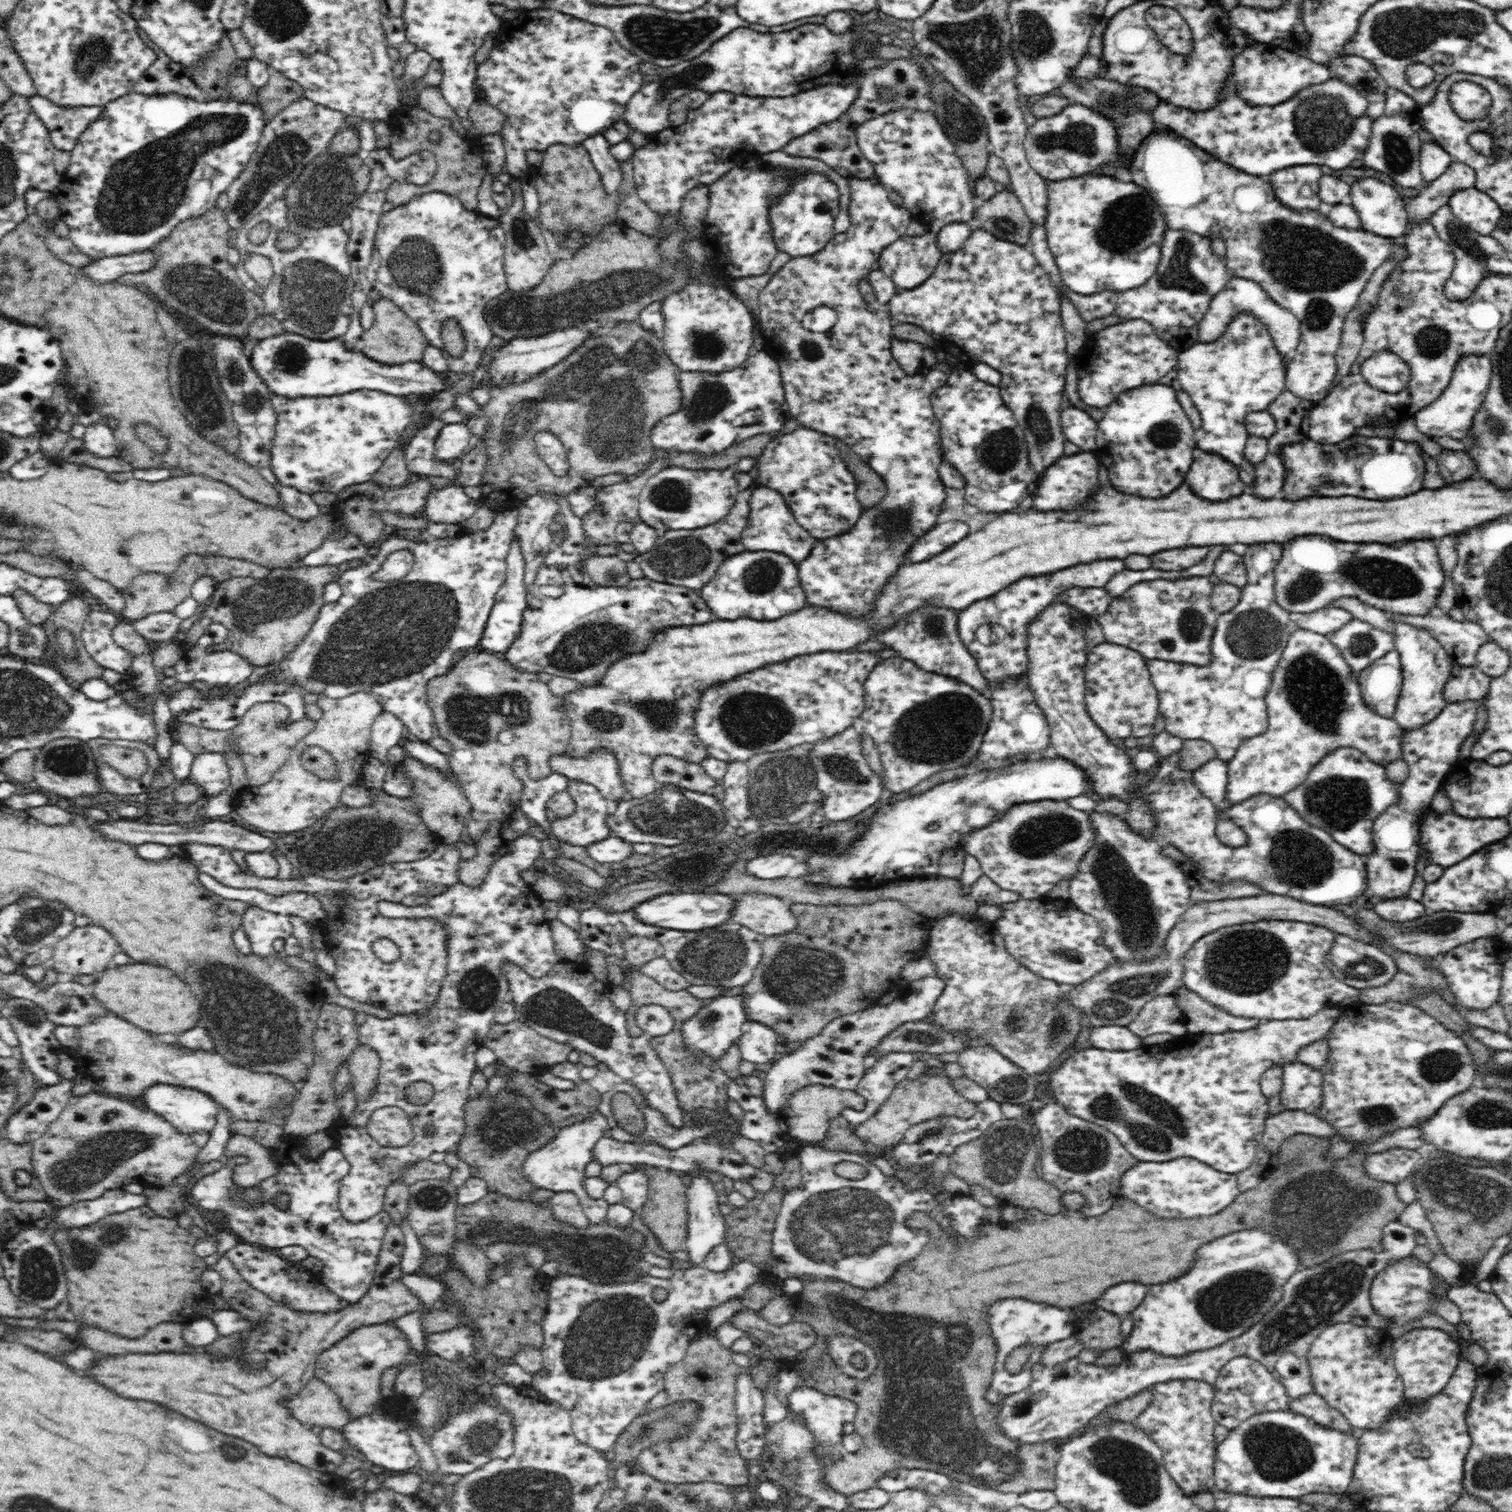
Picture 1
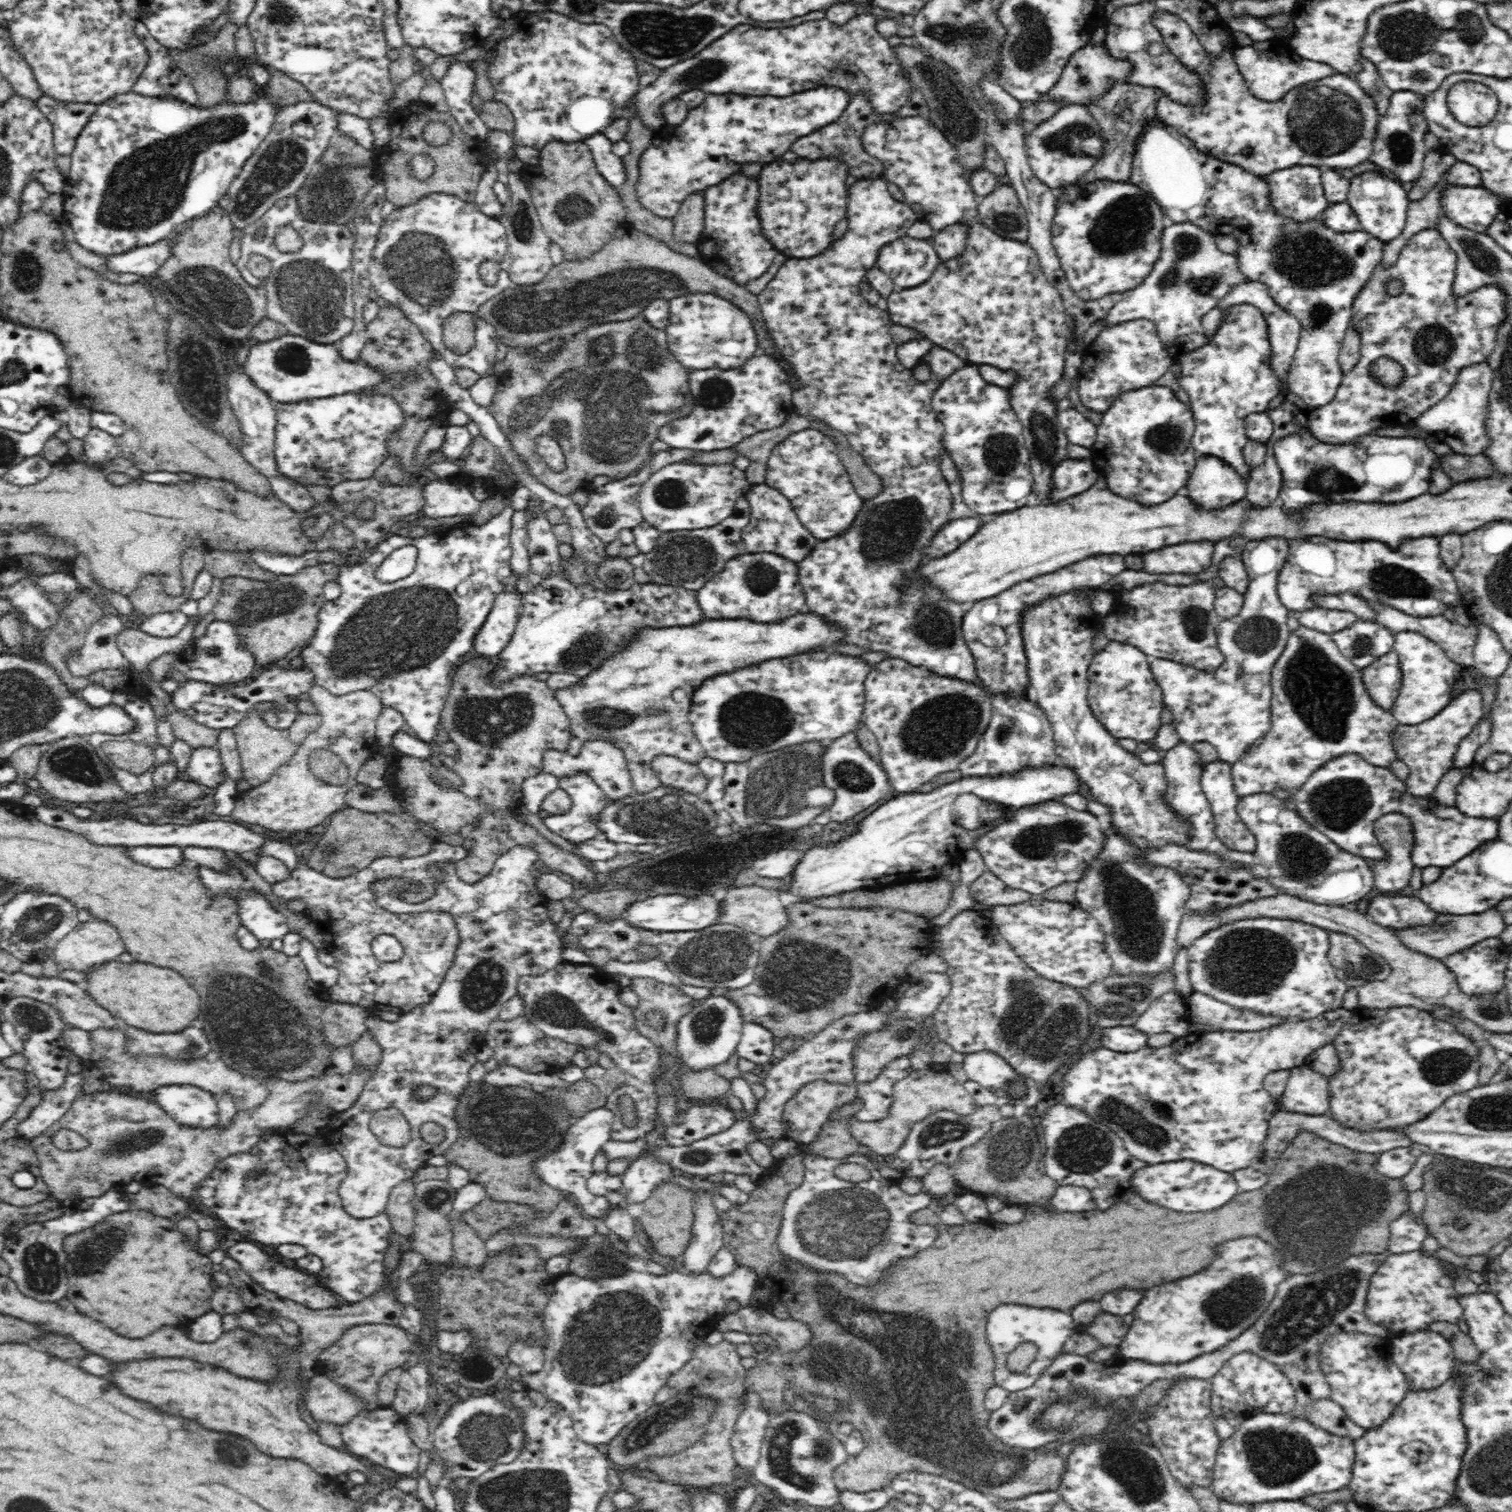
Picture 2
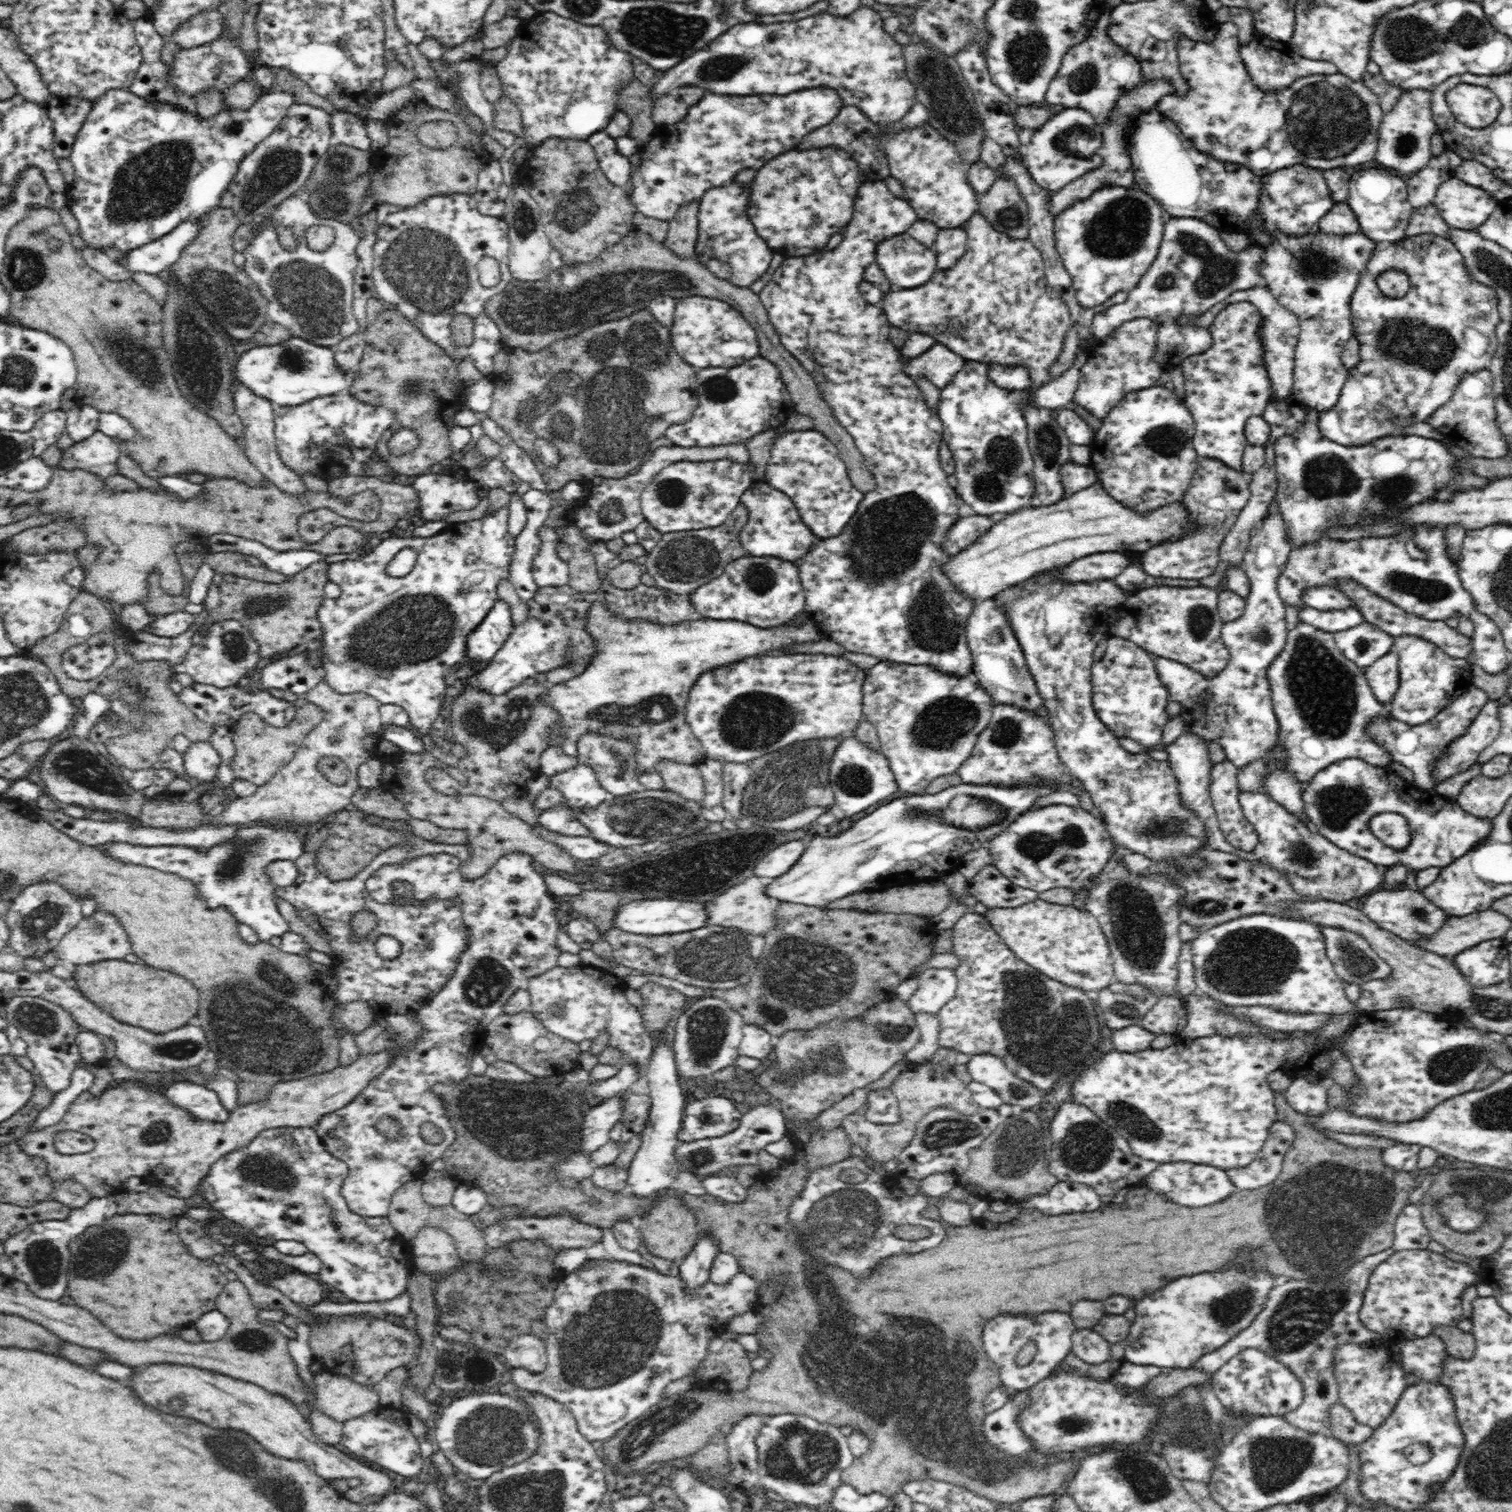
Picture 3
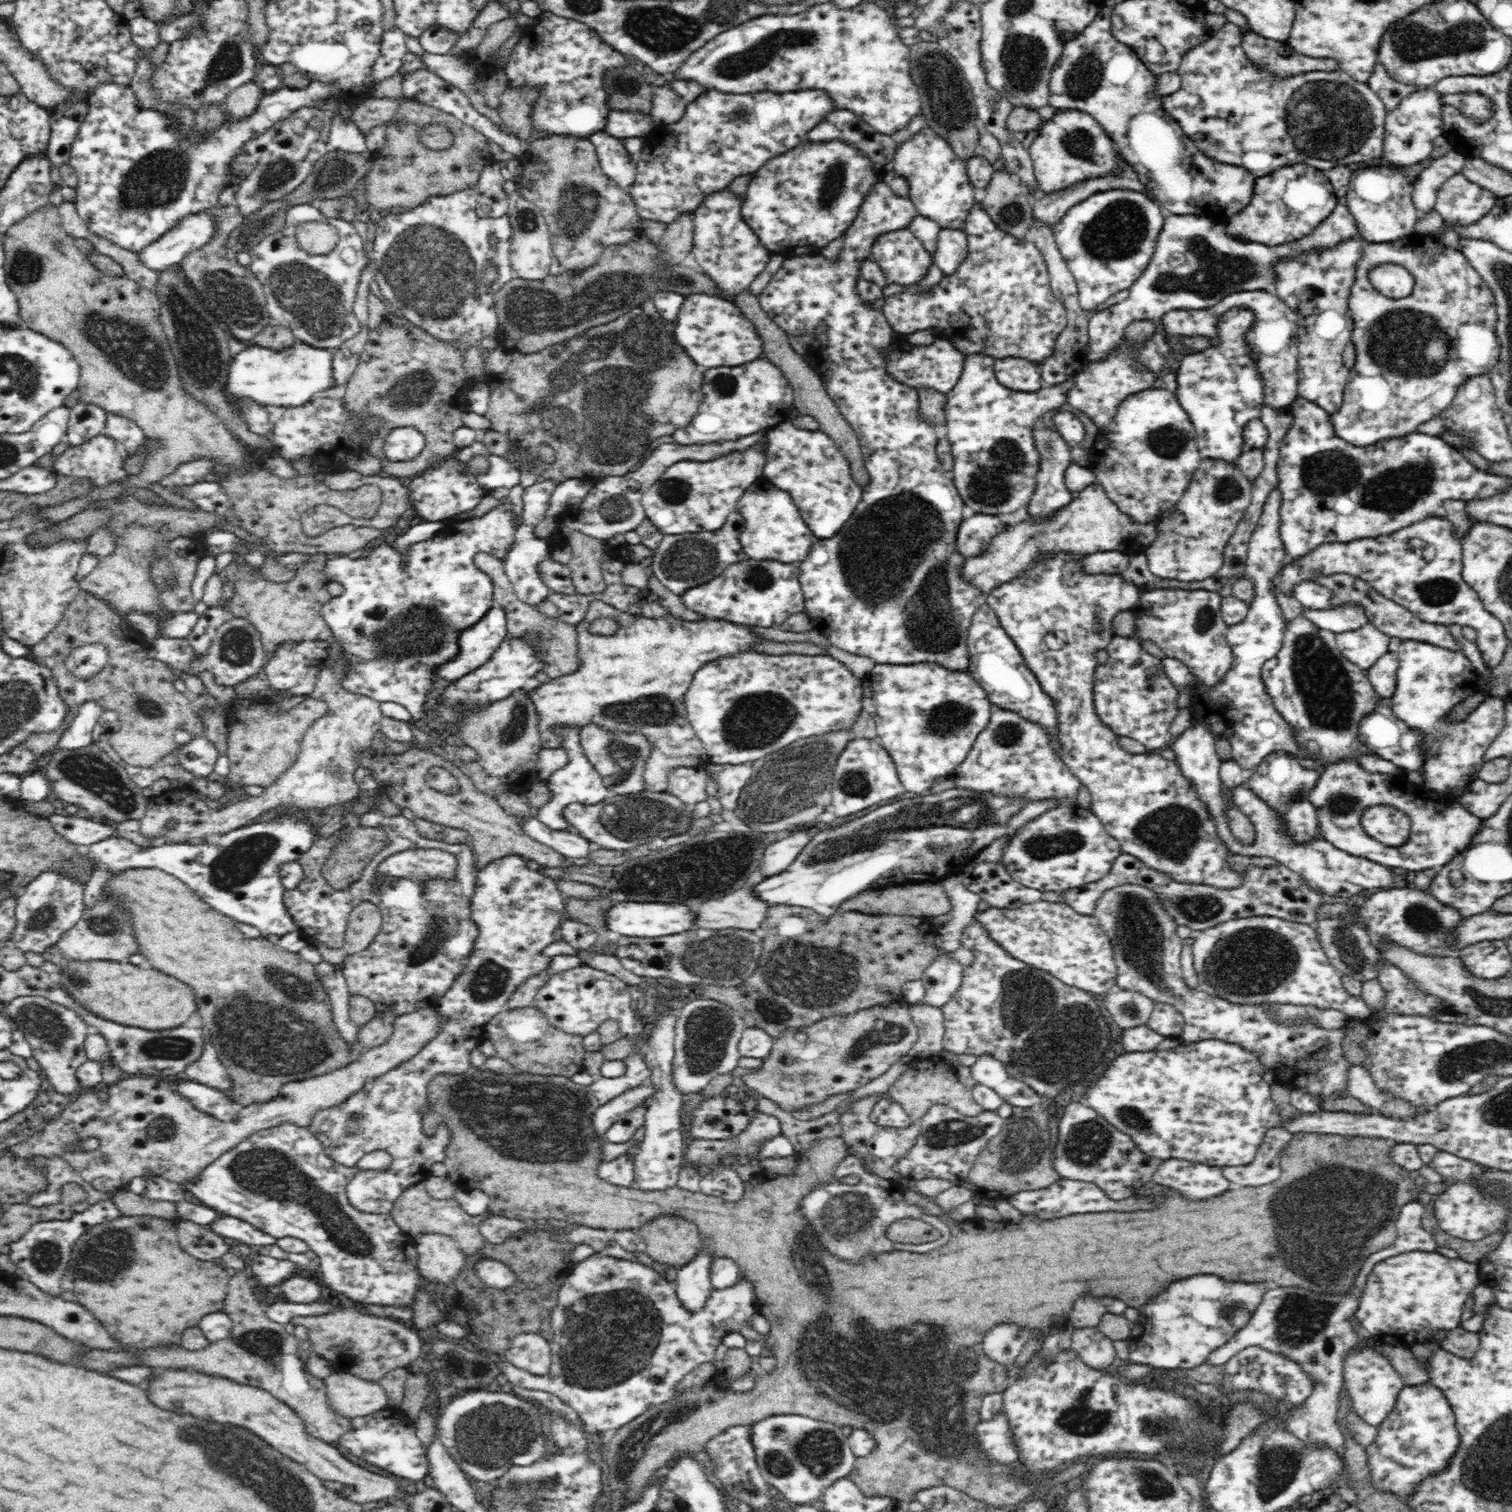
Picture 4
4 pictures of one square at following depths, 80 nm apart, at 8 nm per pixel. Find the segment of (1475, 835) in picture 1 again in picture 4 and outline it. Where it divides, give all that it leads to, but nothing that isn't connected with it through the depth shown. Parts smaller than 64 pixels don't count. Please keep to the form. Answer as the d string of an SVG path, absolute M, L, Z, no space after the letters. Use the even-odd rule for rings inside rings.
M1352 758L1342 759L1322 769L1308 799L1316 807L1318 828L1320 829L1319 836L1330 842L1335 848L1341 849L1351 856L1366 858L1374 863L1383 864L1388 868L1395 867L1414 870L1414 872L1427 869L1440 870L1458 856L1460 852L1468 850L1468 845L1472 844L1474 835L1483 827L1483 819L1474 816L1474 814L1462 807L1453 793L1440 793L1428 789L1424 784L1412 784L1405 780L1402 772L1396 775L1370 772ZM1378 805L1380 807L1394 807L1408 815L1411 828L1409 841L1406 842L1406 845L1401 847L1386 846L1364 830L1361 823L1364 811L1367 808Z

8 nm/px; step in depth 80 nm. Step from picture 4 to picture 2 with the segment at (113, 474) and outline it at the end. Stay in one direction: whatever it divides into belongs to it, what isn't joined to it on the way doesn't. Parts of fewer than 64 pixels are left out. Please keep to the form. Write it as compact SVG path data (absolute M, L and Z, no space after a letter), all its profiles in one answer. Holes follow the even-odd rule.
M91 428L88 435L83 439L84 455L82 462L94 467L100 467L104 462L121 455L118 438L108 435L106 431Z

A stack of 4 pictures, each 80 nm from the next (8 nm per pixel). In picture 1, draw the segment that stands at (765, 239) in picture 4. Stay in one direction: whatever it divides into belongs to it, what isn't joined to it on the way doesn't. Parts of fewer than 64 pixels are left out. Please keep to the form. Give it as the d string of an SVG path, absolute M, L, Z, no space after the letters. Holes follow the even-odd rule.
M804 171L806 173L796 179L787 193L771 204L769 210L775 243L779 250L792 257L812 256L820 252L834 238L834 220L840 212L836 184L822 174Z

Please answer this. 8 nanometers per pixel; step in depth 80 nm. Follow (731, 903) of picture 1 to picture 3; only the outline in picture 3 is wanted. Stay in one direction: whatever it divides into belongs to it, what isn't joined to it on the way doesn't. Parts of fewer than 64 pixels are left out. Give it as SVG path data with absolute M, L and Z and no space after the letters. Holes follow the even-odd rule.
M652 896L624 904L616 914L615 926L632 934L660 936L660 934L678 934L678 932L704 928L708 925L708 918L710 918L708 911L702 902L678 900L672 896Z

